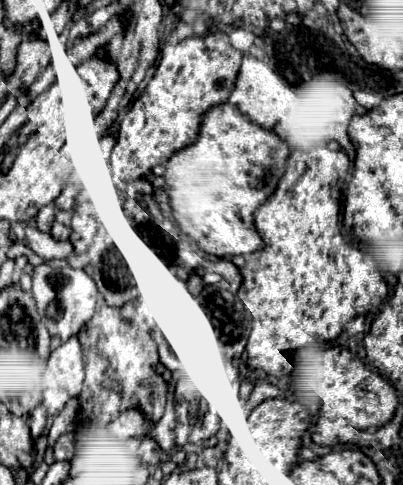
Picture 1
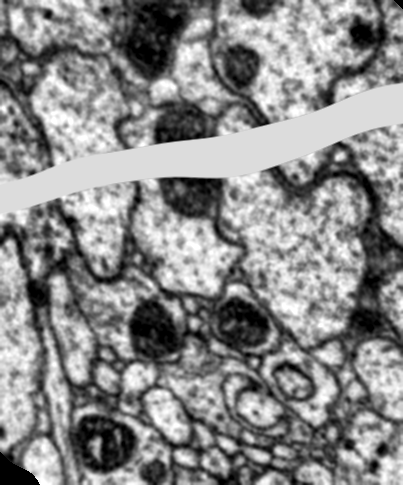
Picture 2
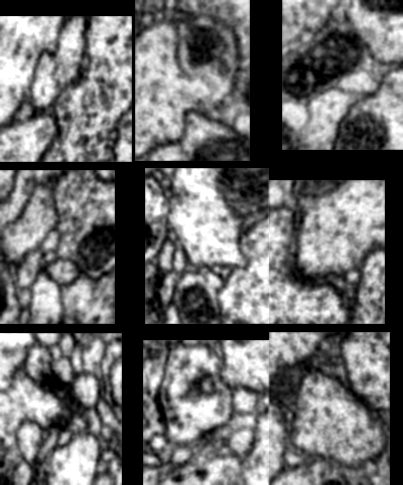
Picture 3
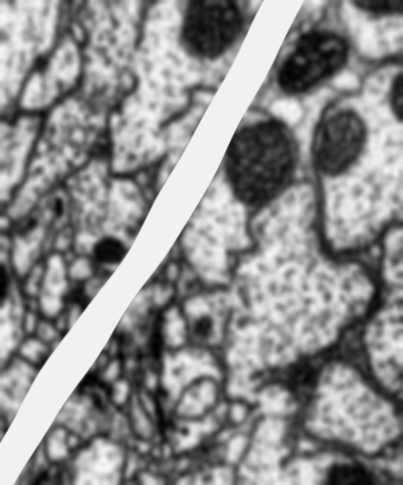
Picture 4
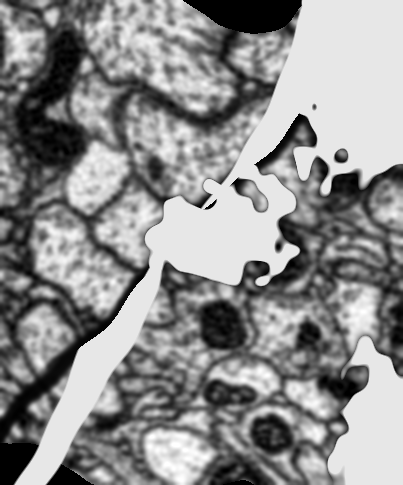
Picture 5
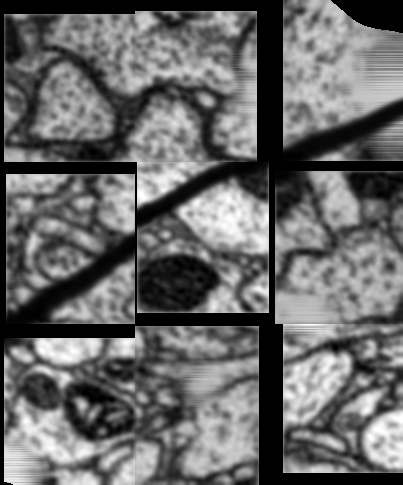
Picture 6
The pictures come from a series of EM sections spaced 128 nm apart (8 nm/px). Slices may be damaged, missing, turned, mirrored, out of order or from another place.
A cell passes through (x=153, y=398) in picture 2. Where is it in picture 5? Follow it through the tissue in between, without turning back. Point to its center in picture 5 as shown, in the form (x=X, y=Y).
(x=314, y=396)

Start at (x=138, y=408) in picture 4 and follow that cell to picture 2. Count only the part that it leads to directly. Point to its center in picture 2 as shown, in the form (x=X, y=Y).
(x=197, y=376)

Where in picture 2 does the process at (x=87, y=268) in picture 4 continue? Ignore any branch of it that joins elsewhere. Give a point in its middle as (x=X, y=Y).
(x=140, y=376)

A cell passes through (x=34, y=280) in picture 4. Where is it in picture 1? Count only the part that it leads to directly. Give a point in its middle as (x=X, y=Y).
(x=60, y=232)

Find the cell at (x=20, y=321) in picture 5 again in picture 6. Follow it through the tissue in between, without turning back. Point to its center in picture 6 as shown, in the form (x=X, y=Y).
(x=234, y=423)

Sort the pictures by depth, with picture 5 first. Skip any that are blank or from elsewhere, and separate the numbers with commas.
5, 1, 6, 2, 3, 4

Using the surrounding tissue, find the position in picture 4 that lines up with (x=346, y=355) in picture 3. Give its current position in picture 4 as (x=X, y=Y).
(x=370, y=341)

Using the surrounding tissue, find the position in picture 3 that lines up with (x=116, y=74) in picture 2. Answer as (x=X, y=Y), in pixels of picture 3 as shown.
(x=225, y=83)

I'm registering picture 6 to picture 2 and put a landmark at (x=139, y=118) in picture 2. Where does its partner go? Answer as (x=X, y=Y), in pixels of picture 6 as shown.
(x=326, y=221)

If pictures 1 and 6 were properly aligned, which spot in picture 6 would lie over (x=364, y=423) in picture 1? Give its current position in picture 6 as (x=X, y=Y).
(x=46, y=87)

